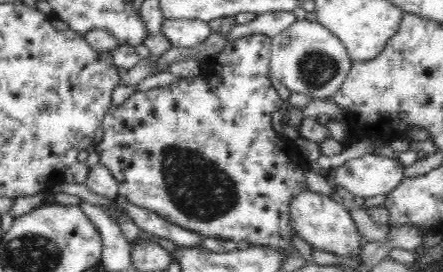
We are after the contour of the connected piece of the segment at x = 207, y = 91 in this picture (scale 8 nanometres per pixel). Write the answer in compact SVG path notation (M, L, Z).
M253 34L247 38L229 41L225 49L214 58L215 72L211 74L211 86L201 78L191 77L191 82L189 82L189 78L187 78L187 82L185 82L185 78L182 78L178 83L145 91L135 91L125 99L122 105L112 104L109 107L100 128L95 132L93 143L95 143L95 150L100 156L99 162L113 173L118 182L118 194L121 197L137 207L145 207L148 211L155 212L170 223L205 237L229 239L235 242L245 240L251 247L267 247L269 250L293 246L291 234L289 234L290 204L299 191L306 191L308 188L305 176L301 172L301 160L297 160L299 155L295 155L295 151L285 152L287 150L285 142L279 140L280 134L273 130L273 124L271 124L271 114L286 104L286 98L270 77L271 43L272 38L263 34Z

